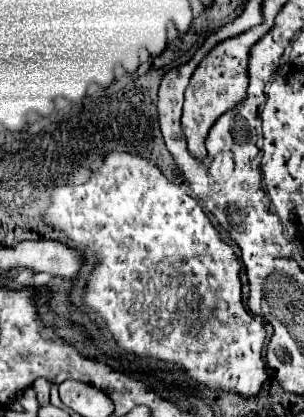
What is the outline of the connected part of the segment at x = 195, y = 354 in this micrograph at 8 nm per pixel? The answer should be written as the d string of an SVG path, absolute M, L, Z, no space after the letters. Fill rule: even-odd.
M111 152L111 154L107 154L103 164L91 174L89 182L85 182L81 186L57 186L53 190L51 206L45 212L45 220L49 224L59 226L61 230L65 230L71 236L71 240L75 242L77 248L87 250L89 256L99 260L95 272L89 276L89 282L87 282L87 306L91 306L93 310L99 312L99 316L107 322L109 330L113 332L115 340L125 350L135 352L139 356L155 356L159 360L181 364L191 380L207 384L213 390L225 390L225 392L233 390L233 392L239 392L245 398L255 396L259 392L259 388L267 380L267 370L265 370L265 362L263 362L265 328L263 328L263 324L259 320L255 320L245 310L245 306L241 302L241 280L239 280L241 266L237 262L237 256L235 256L233 248L219 238L219 232L213 228L213 224L205 216L205 212L199 206L199 202L195 198L191 198L189 194L185 194L177 184L169 182L151 160L141 158L141 156L133 156L133 154L127 154L127 152L115 152L115 154Z

